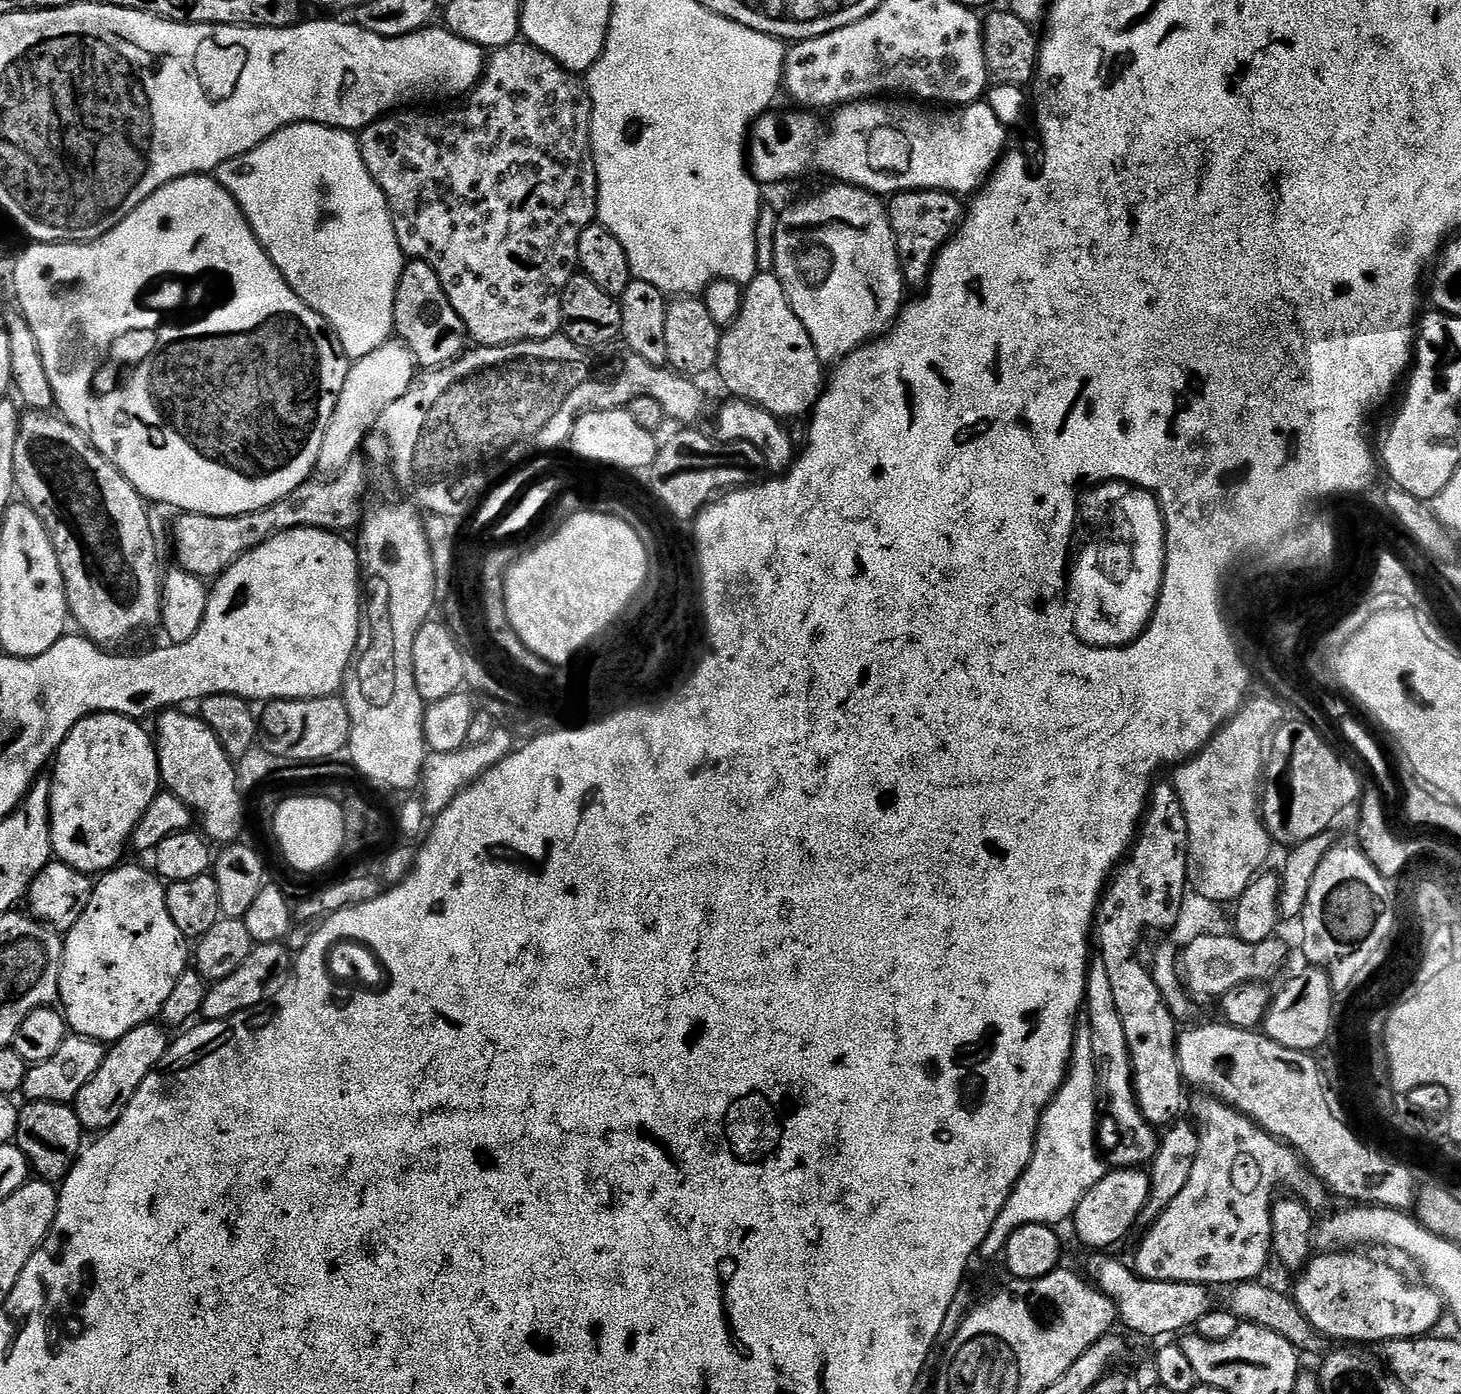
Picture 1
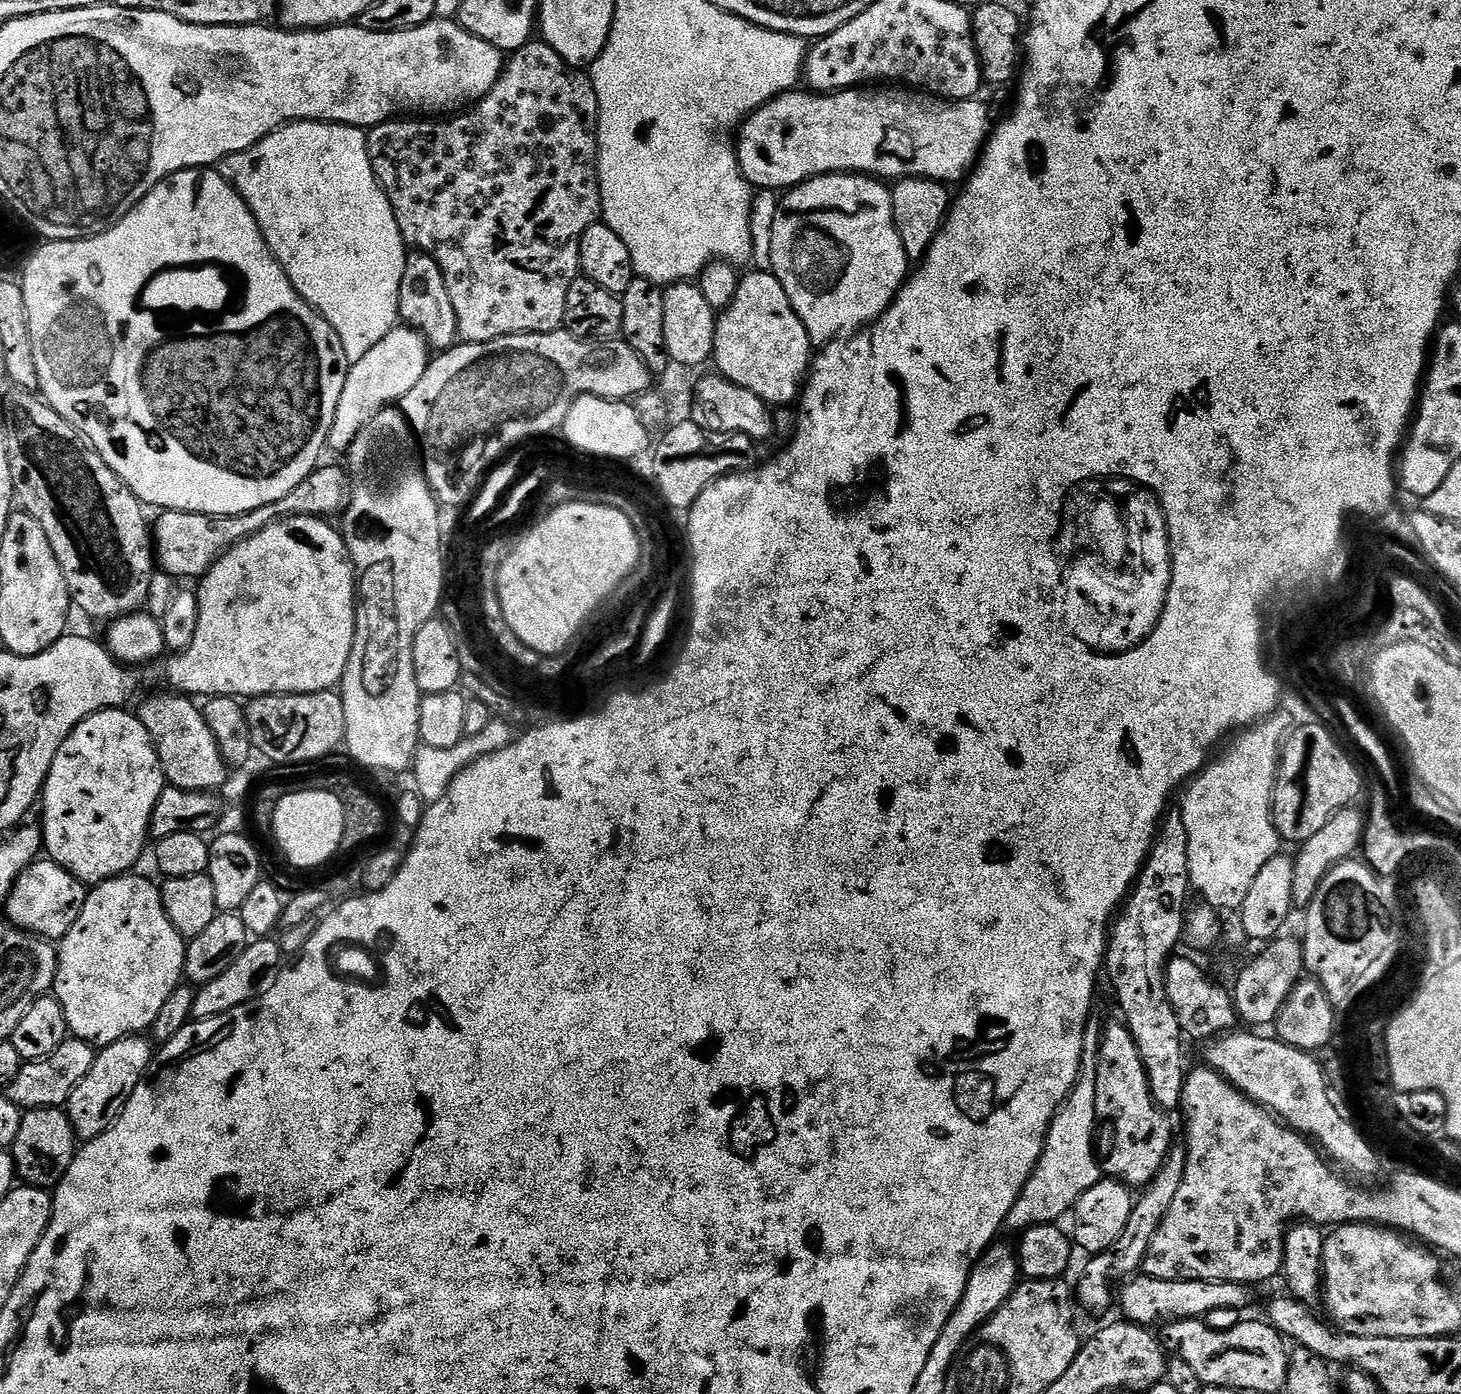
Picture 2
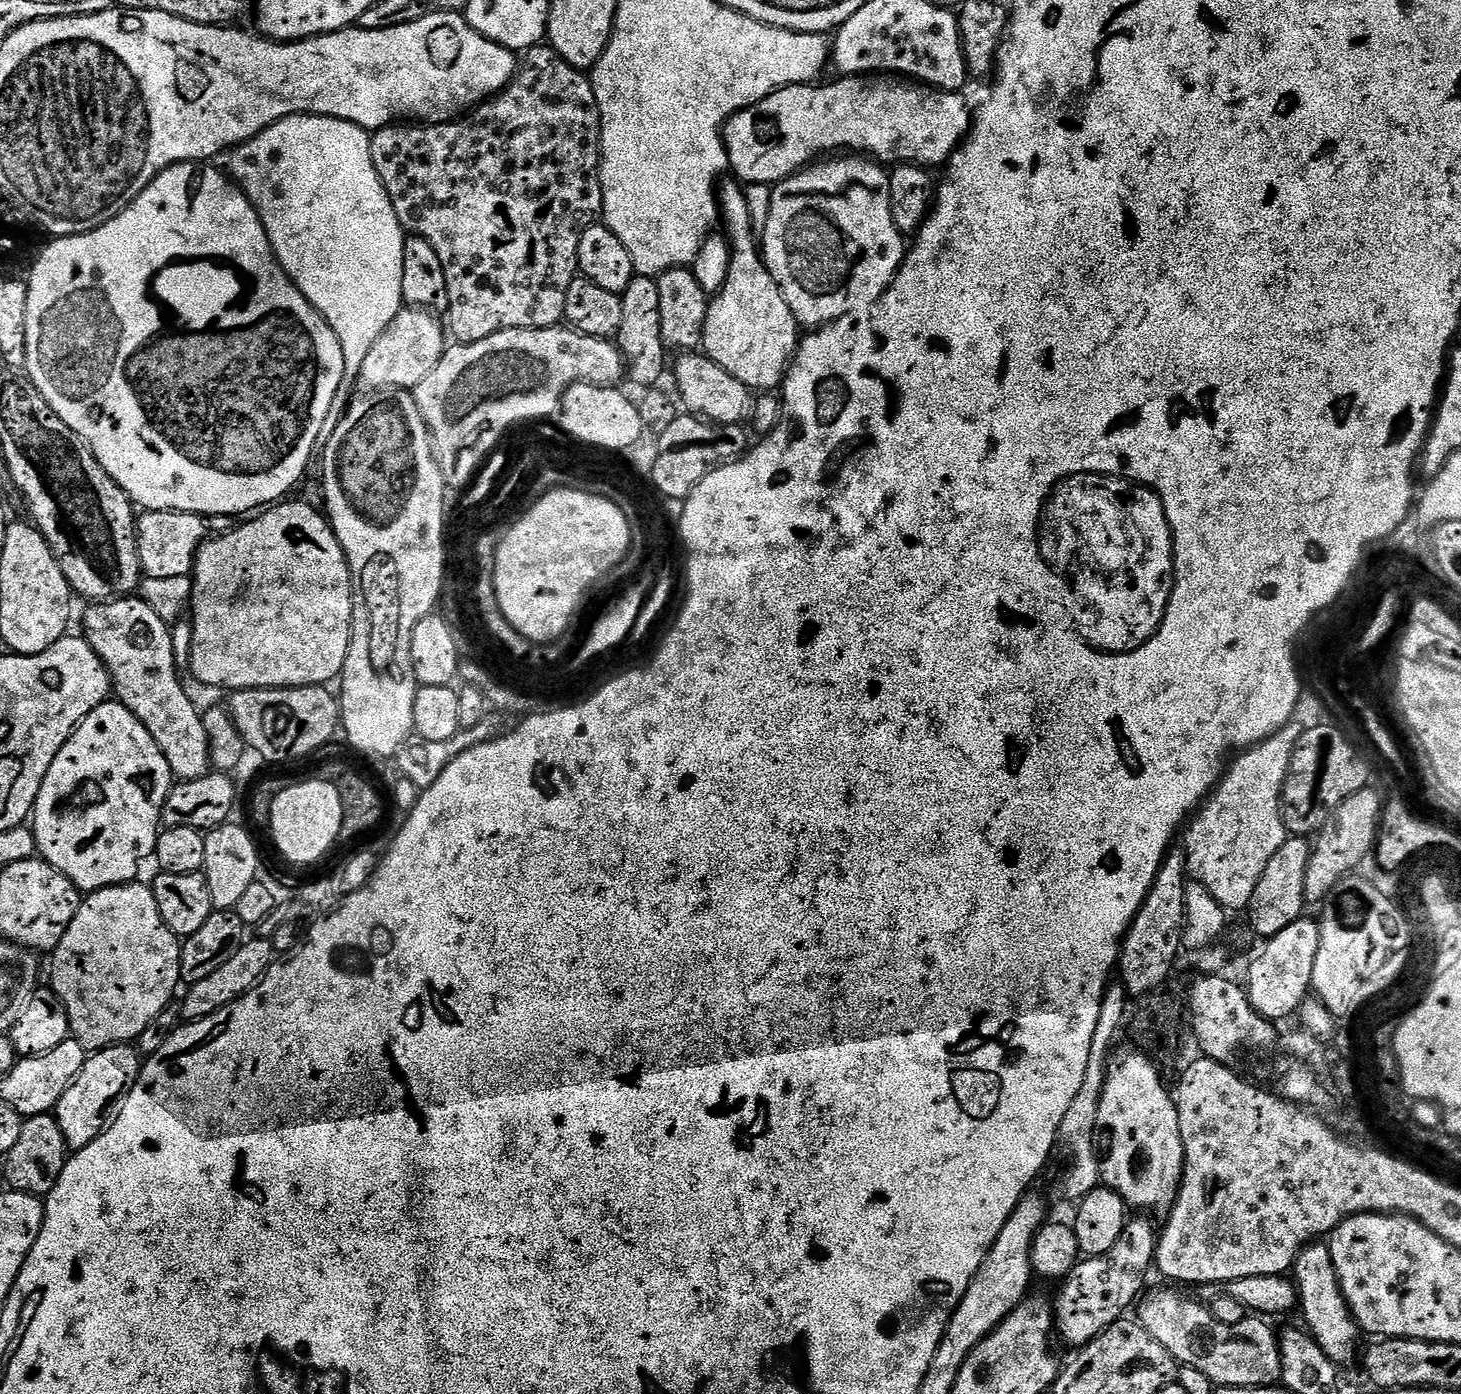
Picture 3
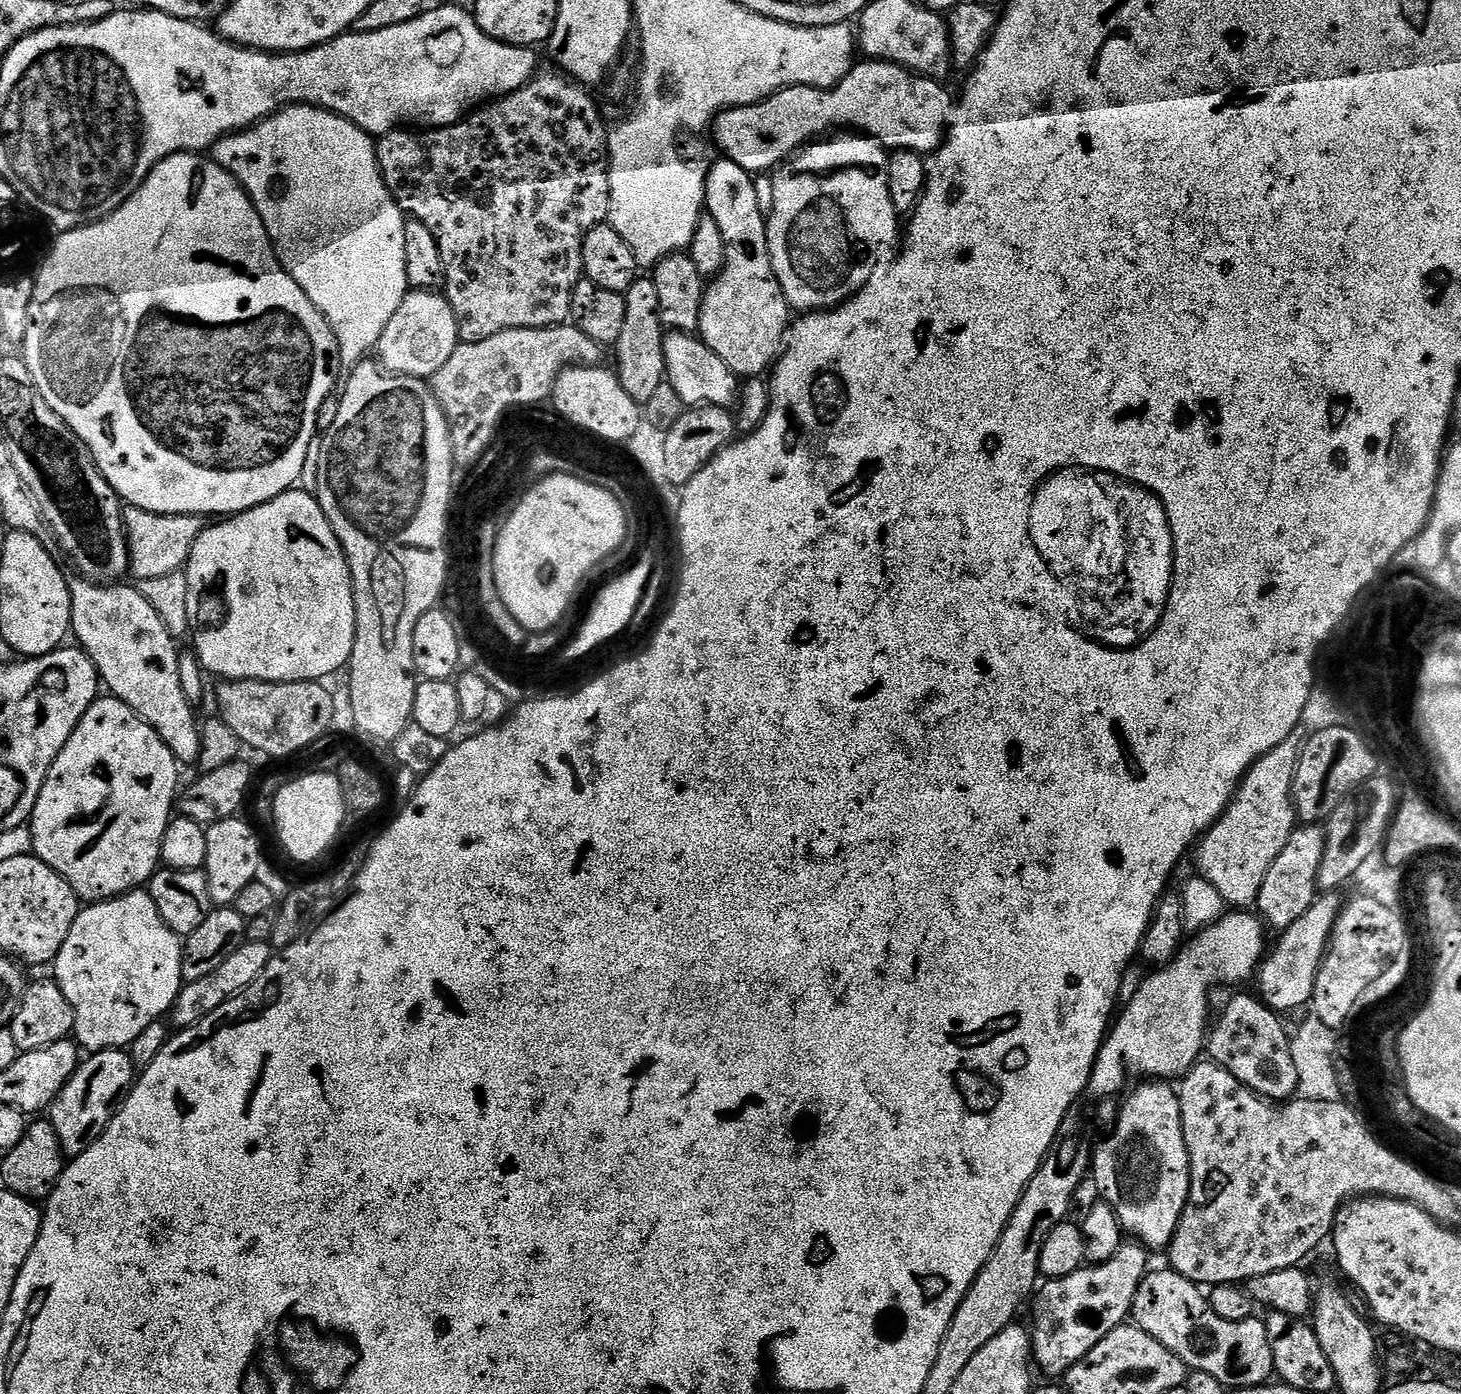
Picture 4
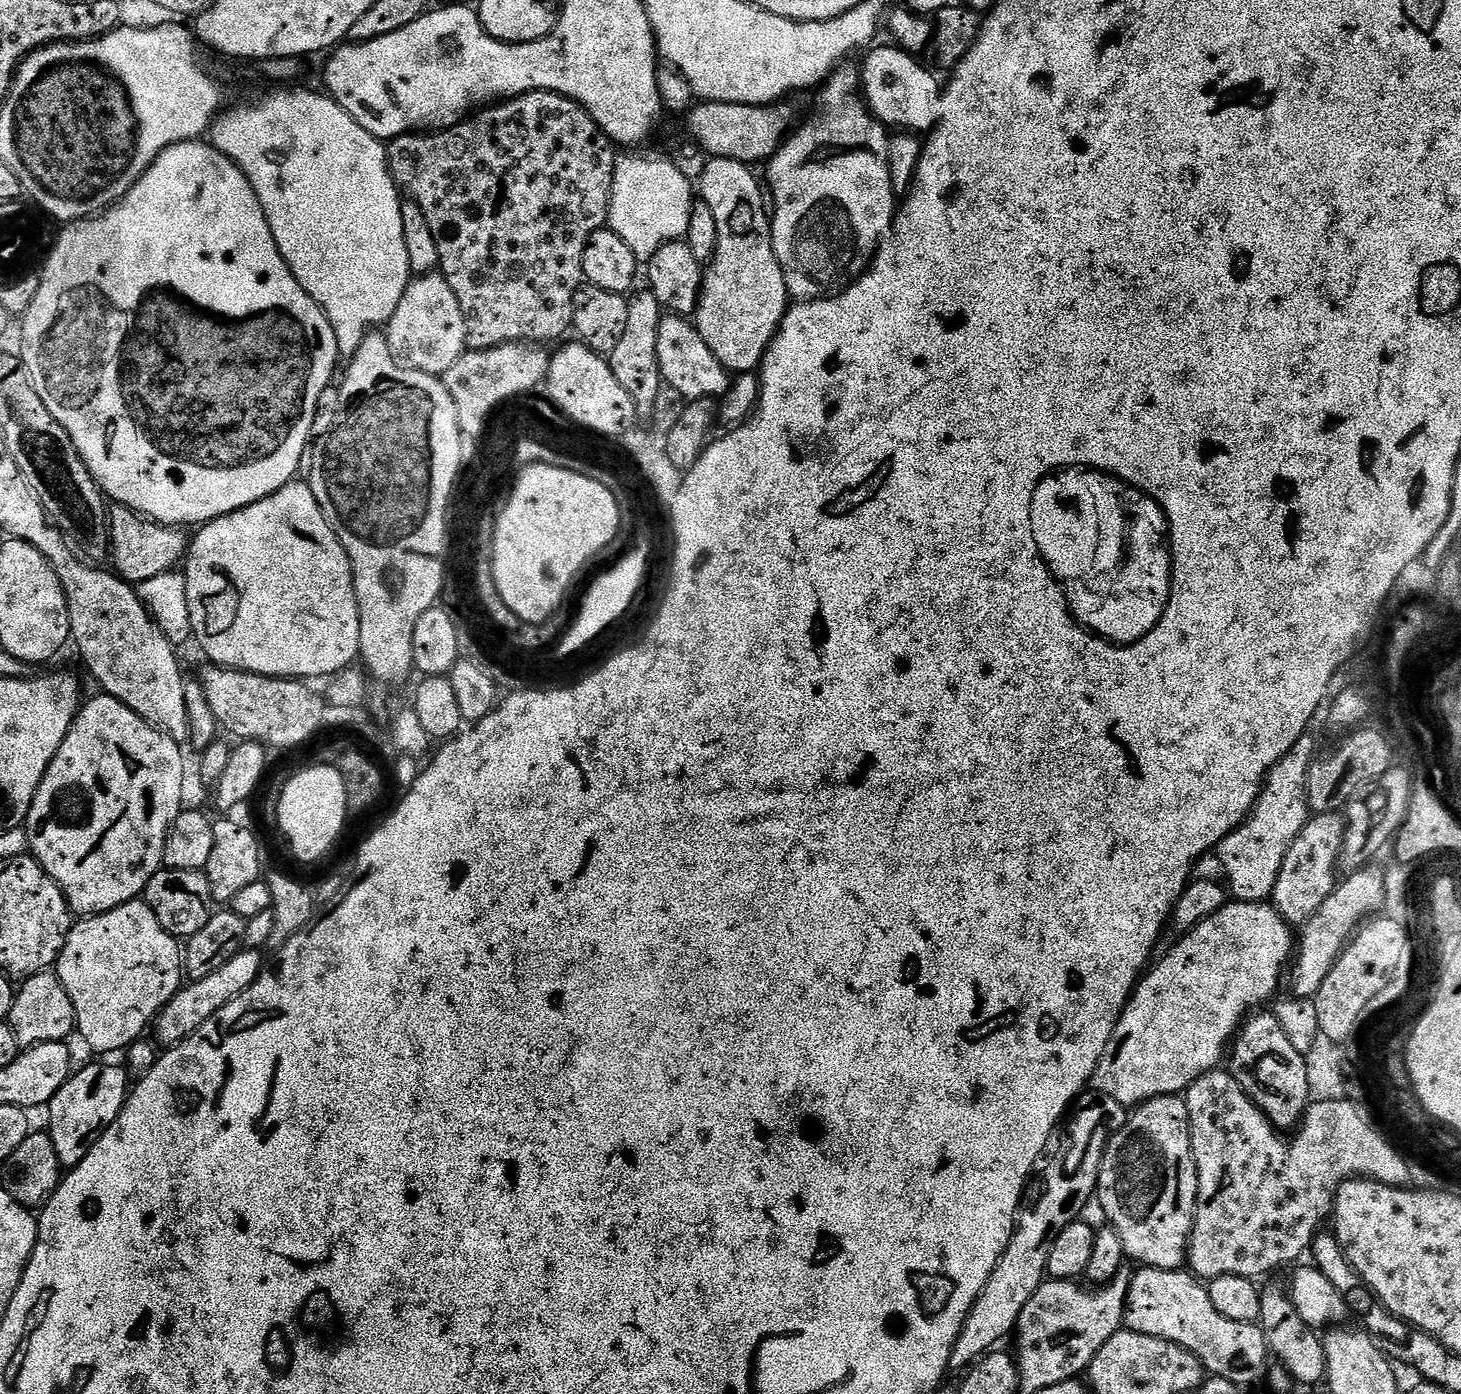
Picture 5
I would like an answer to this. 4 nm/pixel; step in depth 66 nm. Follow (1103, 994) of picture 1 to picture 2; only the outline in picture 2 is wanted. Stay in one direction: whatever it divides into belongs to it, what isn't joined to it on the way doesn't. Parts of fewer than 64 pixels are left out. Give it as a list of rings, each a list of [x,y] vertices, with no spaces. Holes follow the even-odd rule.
[[[1117,1022],[1105,1026],[1094,1075],[1096,1115],[1101,1121],[1109,1120],[1113,1132],[1112,1153],[1102,1160],[1103,1175],[1133,1189],[1143,1189],[1166,1162],[1174,1137],[1169,1113],[1156,1105],[1150,1094],[1144,1063],[1127,1024]]]

